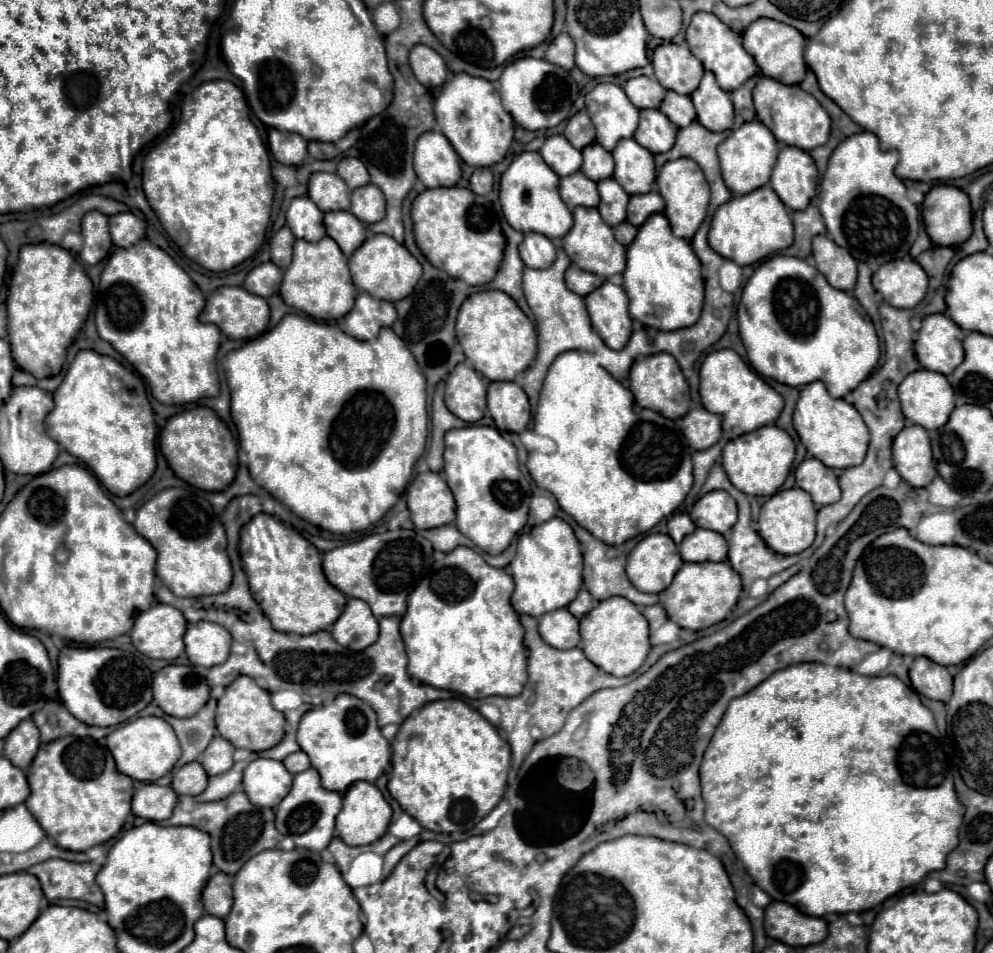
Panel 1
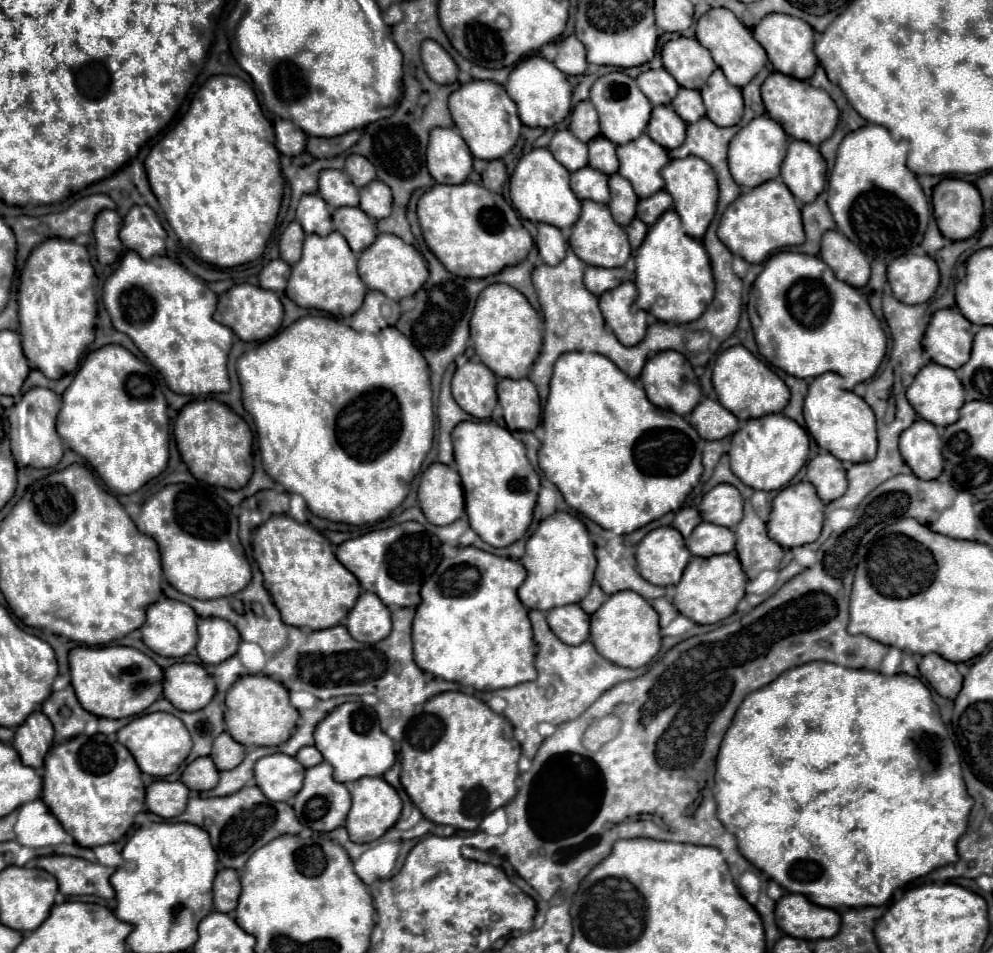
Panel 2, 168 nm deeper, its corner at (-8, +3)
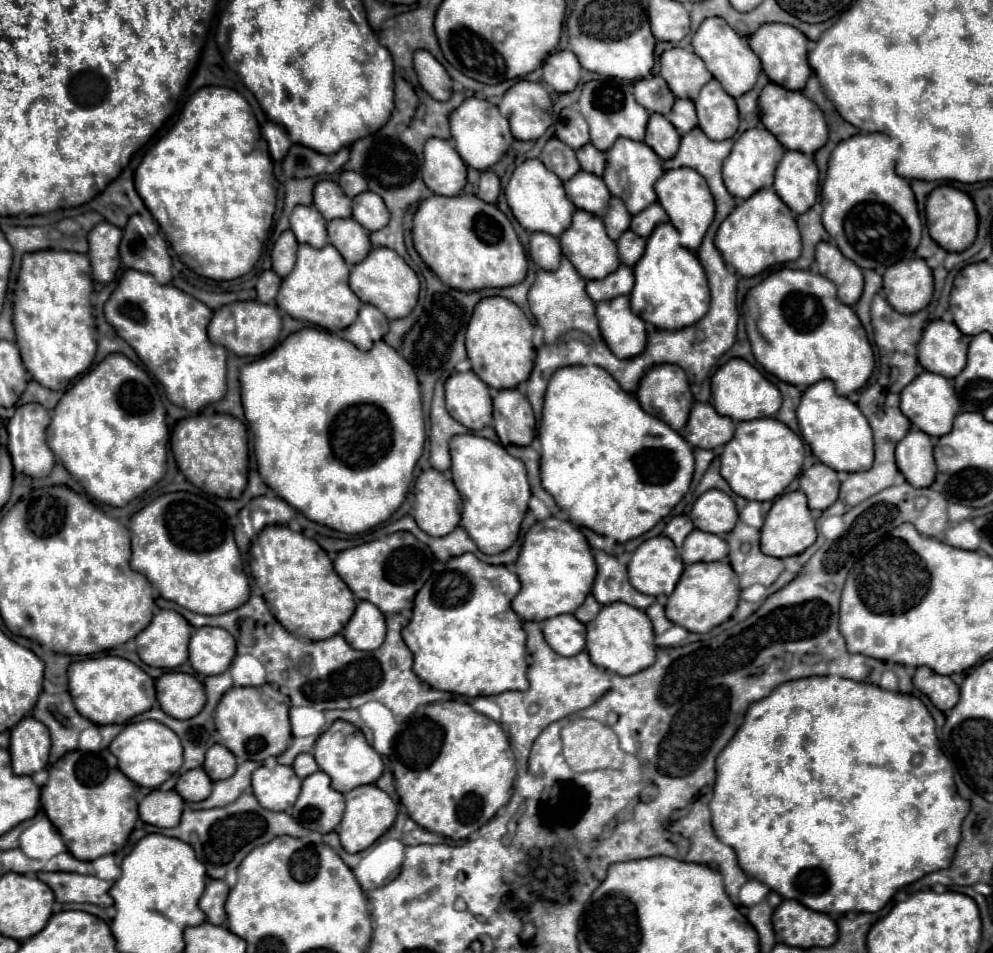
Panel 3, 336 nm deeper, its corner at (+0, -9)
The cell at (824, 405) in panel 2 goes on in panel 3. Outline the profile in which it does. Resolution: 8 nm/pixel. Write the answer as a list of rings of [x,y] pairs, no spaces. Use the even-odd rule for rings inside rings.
[[[822,379],[804,391],[802,401],[798,405],[798,425],[806,443],[812,447],[812,453],[834,471],[854,473],[868,471],[872,467],[874,441],[868,419],[862,415],[858,405],[834,391],[832,381]]]

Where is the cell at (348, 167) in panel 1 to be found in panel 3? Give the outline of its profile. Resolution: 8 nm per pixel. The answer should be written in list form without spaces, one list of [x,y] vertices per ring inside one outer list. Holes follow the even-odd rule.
[[[342,171],[338,183],[340,183],[340,187],[344,189],[344,193],[348,197],[356,197],[358,193],[362,193],[362,191],[368,189],[366,179],[360,173],[356,173],[356,171]]]

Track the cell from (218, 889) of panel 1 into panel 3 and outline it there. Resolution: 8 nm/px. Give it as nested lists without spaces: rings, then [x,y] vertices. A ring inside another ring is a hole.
[[[210,881],[206,885],[204,895],[200,897],[200,909],[206,913],[206,917],[212,925],[224,925],[224,921],[226,921],[224,903],[226,903],[228,891],[230,891],[230,887],[226,885],[226,881]]]

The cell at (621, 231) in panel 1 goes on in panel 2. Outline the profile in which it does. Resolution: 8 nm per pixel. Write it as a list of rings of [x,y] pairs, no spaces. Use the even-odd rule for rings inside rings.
[[[636,217],[636,219],[634,219],[630,225],[626,225],[624,229],[626,229],[626,235],[628,235],[628,239],[630,239],[632,249],[638,249],[638,247],[640,247],[640,243],[644,241],[644,237],[646,237],[648,225],[644,225],[644,223]]]

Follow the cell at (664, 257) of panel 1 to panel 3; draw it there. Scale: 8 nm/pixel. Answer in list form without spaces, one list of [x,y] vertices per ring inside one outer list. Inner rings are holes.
[[[662,223],[648,237],[646,253],[634,267],[636,285],[630,293],[632,311],[646,323],[658,329],[682,329],[700,321],[710,305],[710,289],[706,273],[690,249],[682,247],[678,241],[678,231],[670,223]]]

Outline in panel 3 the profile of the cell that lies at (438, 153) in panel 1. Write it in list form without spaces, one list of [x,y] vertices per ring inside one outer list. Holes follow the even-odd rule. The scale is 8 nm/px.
[[[428,139],[424,145],[422,179],[436,195],[460,195],[466,185],[466,165],[458,157],[452,141]]]

